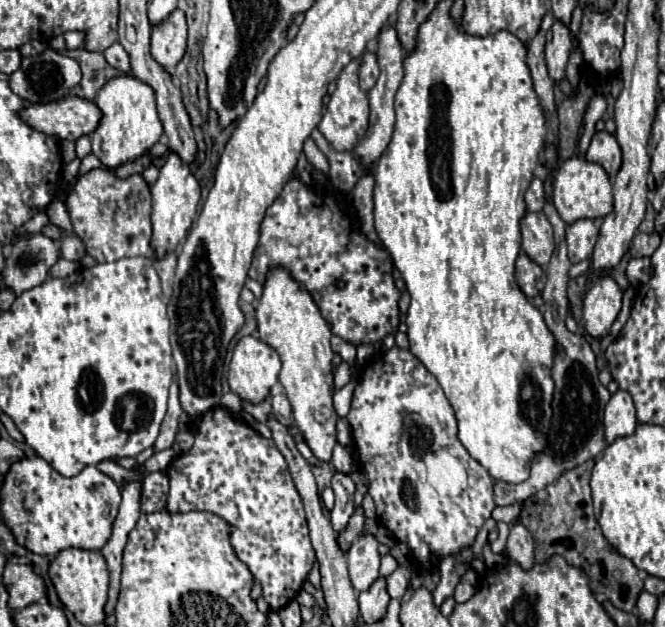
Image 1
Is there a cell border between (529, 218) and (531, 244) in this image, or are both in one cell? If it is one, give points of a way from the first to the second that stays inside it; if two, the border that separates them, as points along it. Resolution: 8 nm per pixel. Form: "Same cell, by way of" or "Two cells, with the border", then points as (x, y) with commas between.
Same cell, by way of (544, 242)

